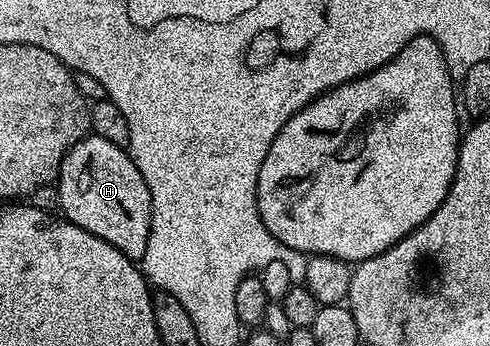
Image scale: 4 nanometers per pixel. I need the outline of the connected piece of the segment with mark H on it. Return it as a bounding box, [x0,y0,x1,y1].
[56,136,150,260]

